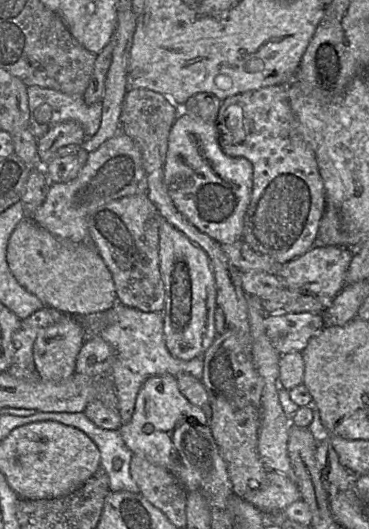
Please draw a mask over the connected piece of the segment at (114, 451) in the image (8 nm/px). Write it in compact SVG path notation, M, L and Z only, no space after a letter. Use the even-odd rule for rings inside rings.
M36 412L33 416L35 422L53 421L77 428L88 435L100 451L100 465L108 475L110 492L140 491L130 474L133 453L119 430L99 428L84 412Z

